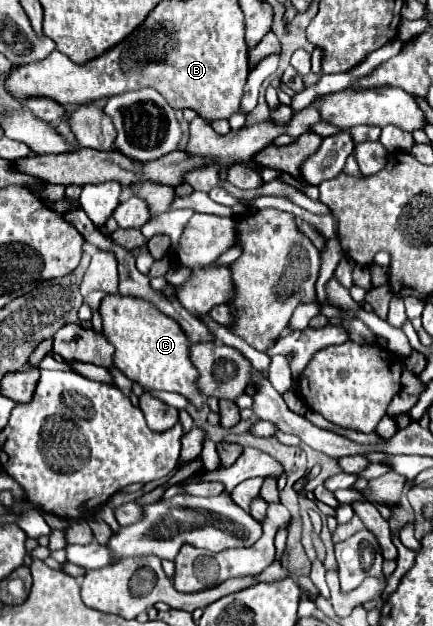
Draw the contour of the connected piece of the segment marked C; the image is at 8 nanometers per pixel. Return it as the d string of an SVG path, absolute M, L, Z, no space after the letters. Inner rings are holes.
M106 295L100 303L100 315L104 319L102 331L116 347L114 367L118 371L144 389L180 393L190 399L196 409L202 409L204 395L198 389L198 369L190 361L190 341L174 319L144 299L122 295Z

